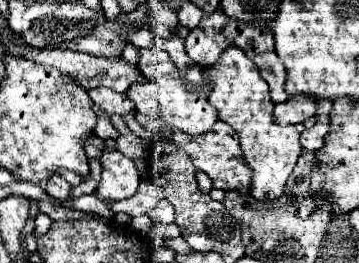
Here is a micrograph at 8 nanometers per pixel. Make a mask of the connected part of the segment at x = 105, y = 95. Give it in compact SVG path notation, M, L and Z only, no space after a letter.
M108 88L88 90L88 96L106 114L122 114L124 116L124 114L130 114L134 110L134 104L132 104L132 100L128 100L128 96L116 94L114 90L108 90Z

